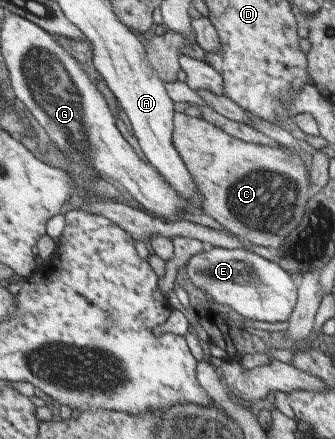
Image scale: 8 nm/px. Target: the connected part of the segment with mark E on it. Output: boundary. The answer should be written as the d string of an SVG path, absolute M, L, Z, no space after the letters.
M212 247L194 254L185 264L194 288L209 294L213 302L227 305L241 316L261 322L286 321L296 302L296 281L273 263L247 249Z

